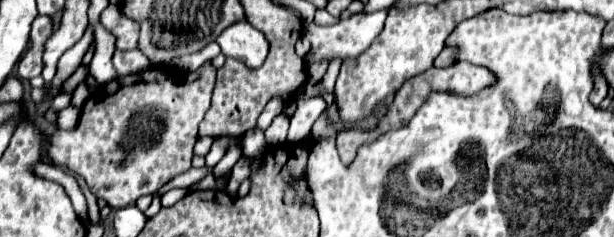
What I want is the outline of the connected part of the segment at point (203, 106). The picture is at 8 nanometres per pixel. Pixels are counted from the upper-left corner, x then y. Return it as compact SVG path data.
M207 60L197 70L197 80L181 82L171 68L151 66L143 72L117 78L121 90L109 90L105 94L89 96L83 104L83 114L75 130L65 132L59 130L51 136L49 156L57 164L65 164L69 170L81 174L89 186L89 190L97 198L105 198L113 208L125 208L135 204L143 194L155 194L161 186L165 186L171 178L187 172L193 160L193 146L197 142L197 128L209 110L211 94L215 86L217 68L211 60Z

